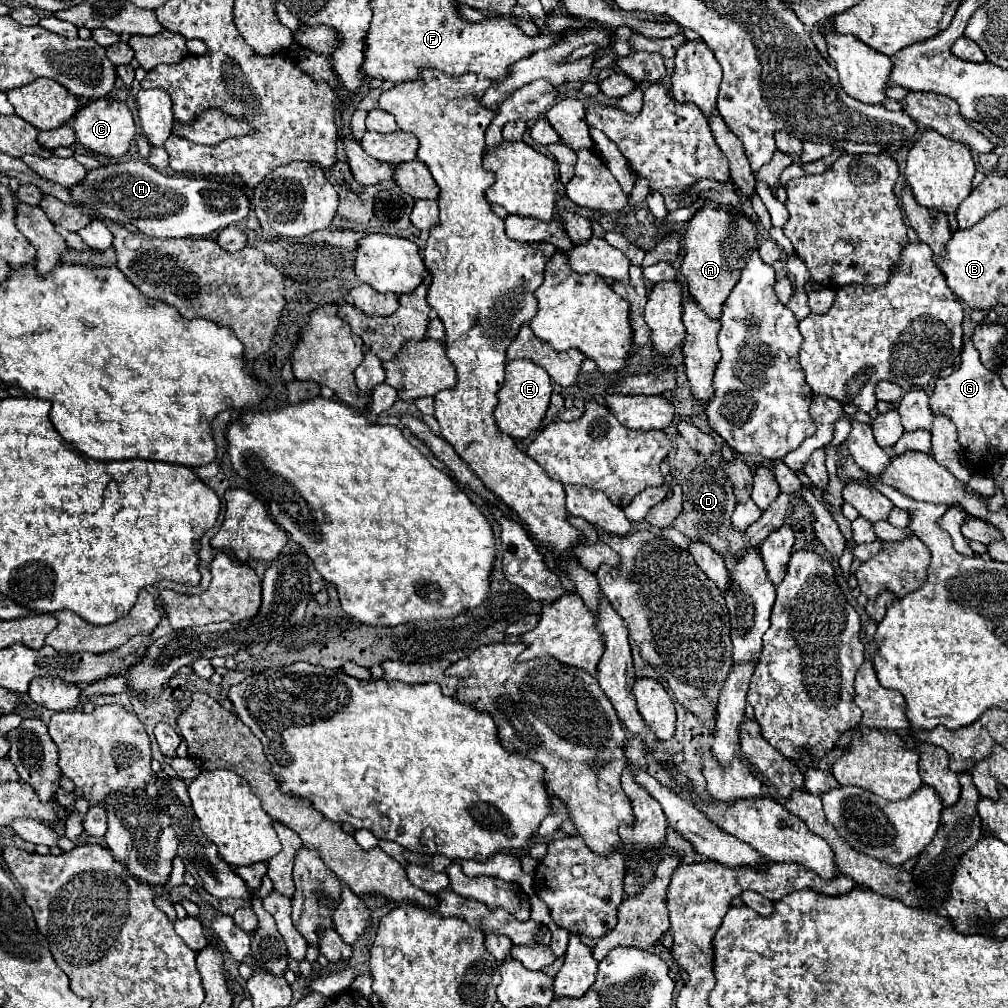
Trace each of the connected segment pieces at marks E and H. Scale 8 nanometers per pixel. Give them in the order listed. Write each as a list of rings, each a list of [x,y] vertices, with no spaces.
[[[510,360],[506,364],[506,382],[498,392],[498,406],[494,410],[494,420],[498,428],[512,438],[526,438],[530,432],[540,428],[550,404],[550,396],[552,384],[544,368],[538,368],[528,360]]]
[[[142,160],[90,170],[86,180],[70,192],[82,206],[98,210],[104,218],[118,224],[134,224],[142,234],[154,238],[208,236],[244,220],[250,212],[250,200],[236,184],[188,176],[164,176]]]

